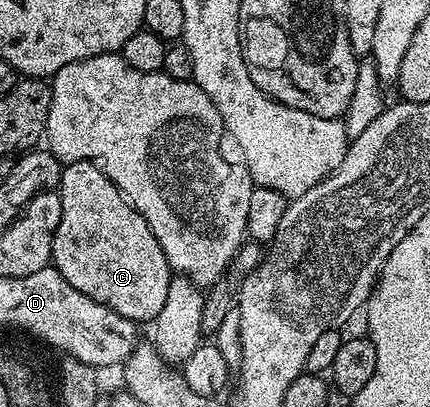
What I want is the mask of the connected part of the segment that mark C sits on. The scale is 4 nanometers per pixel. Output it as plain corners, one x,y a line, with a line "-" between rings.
69,163
60,172
58,222
52,233
51,262
70,286
118,313
122,319
152,321
162,305
166,305
170,268
162,253
162,245
116,184
111,183
106,173
102,173
94,163

